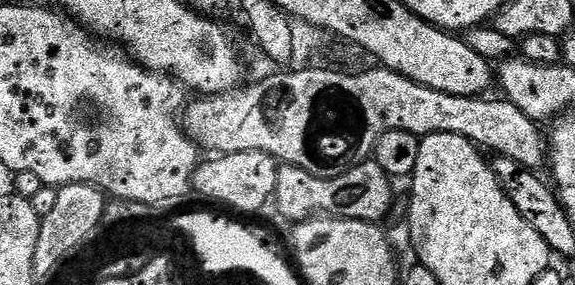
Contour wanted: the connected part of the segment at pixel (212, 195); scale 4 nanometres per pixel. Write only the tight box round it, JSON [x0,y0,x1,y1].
[191,151,280,214]

